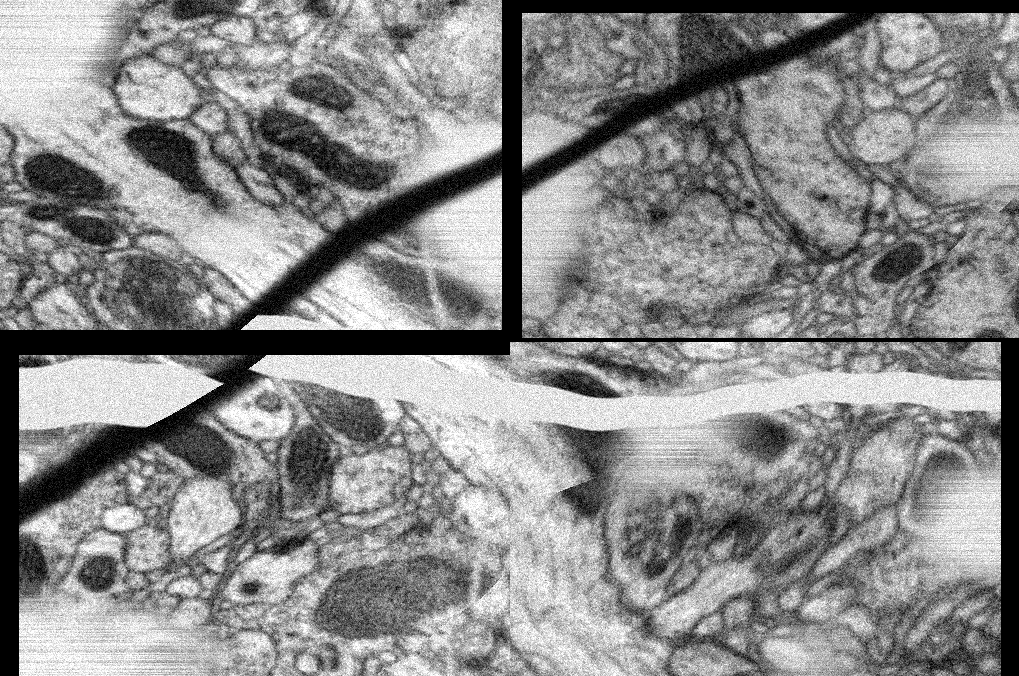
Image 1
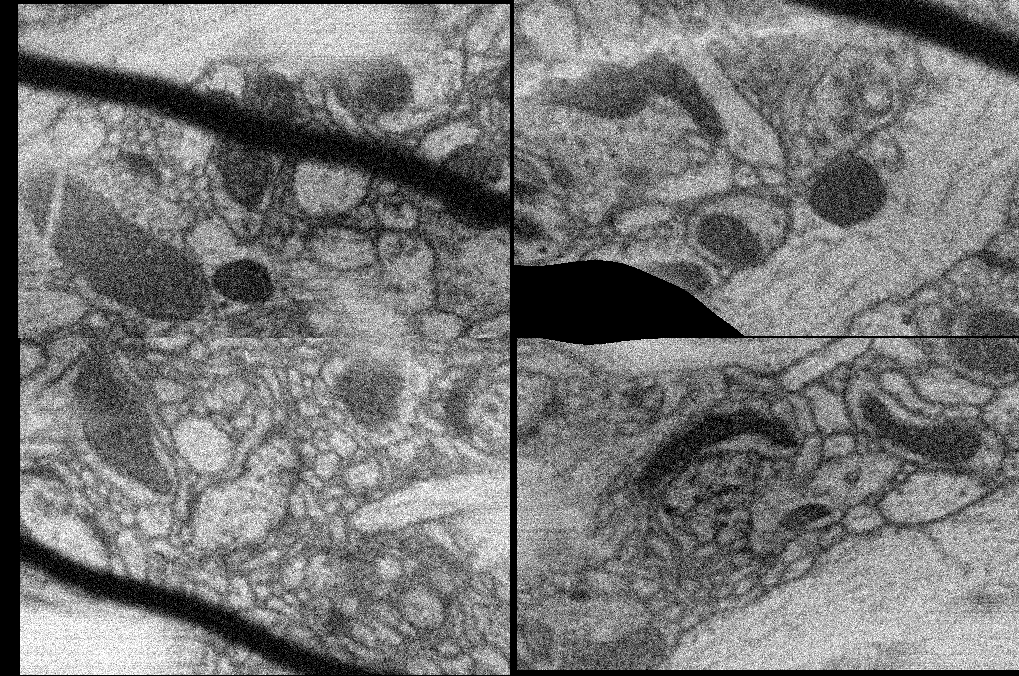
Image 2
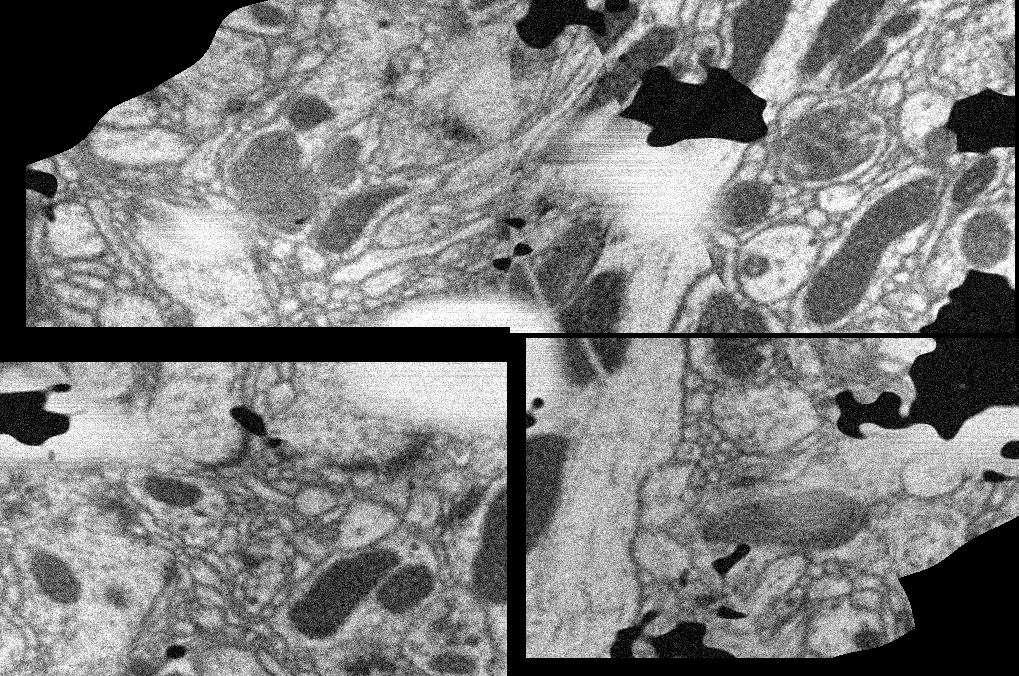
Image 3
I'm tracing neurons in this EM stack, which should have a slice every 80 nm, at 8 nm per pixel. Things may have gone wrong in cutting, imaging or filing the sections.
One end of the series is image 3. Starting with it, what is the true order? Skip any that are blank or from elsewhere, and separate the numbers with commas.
3, 1, 2

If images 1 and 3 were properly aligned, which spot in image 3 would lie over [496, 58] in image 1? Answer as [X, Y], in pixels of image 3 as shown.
[485, 123]

